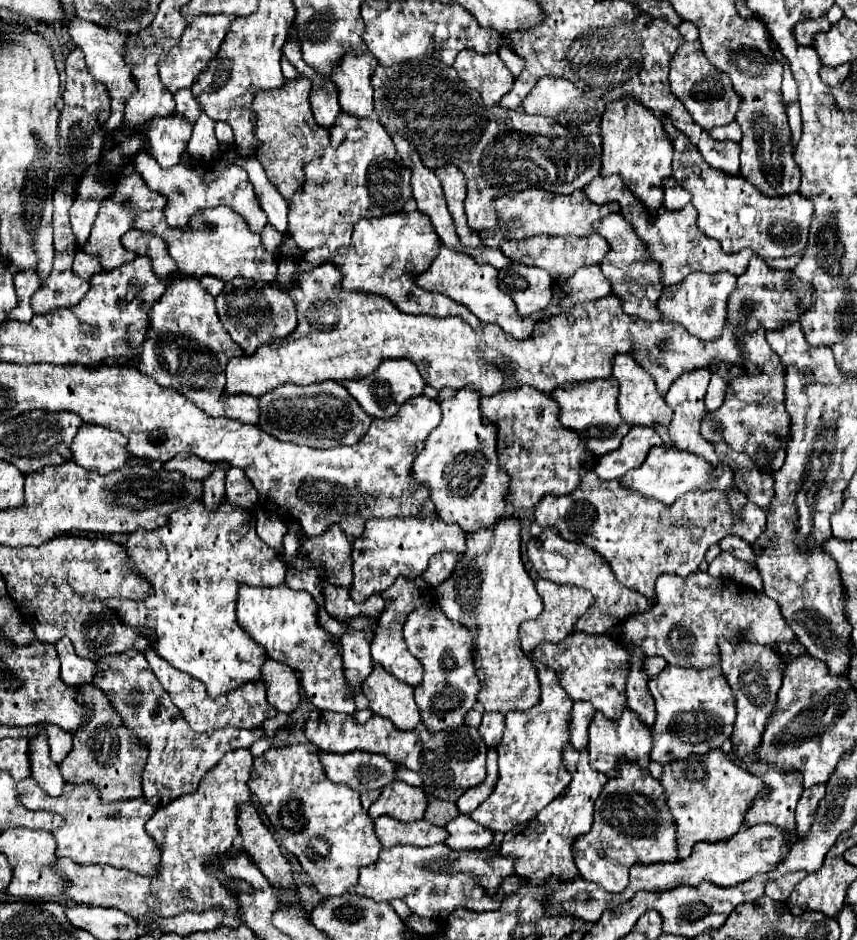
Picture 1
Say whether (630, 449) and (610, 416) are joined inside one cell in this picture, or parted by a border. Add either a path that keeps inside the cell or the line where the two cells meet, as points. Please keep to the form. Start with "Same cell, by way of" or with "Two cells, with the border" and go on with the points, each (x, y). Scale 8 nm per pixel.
Two cells, with the border (598, 457), (604, 456), (605, 454), (614, 452), (616, 451), (616, 449), (619, 449), (620, 445), (623, 443), (624, 437), (633, 429), (633, 426)

